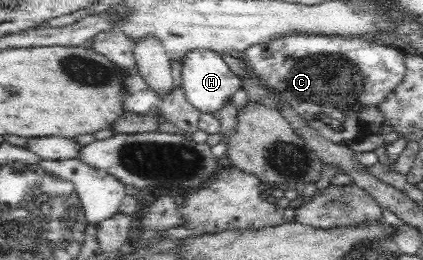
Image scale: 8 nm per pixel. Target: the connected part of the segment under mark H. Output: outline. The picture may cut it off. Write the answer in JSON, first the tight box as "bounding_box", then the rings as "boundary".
{"bounding_box":[181,48,242,113],"boundary":[[[193,48],[192,51],[188,51],[185,54],[181,63],[182,91],[187,101],[201,113],[213,113],[225,103],[226,99],[230,99],[230,96],[238,88],[242,87],[238,77],[228,69],[219,53],[213,50]]]}

